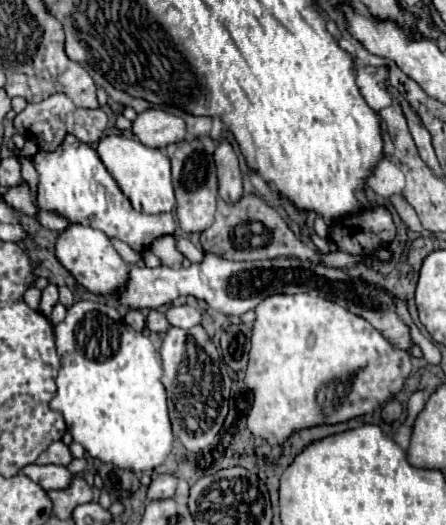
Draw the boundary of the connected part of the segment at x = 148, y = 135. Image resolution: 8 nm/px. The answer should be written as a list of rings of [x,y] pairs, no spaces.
[[[152,108],[138,114],[132,124],[132,132],[144,146],[164,150],[168,144],[184,140],[186,126],[182,118]]]

